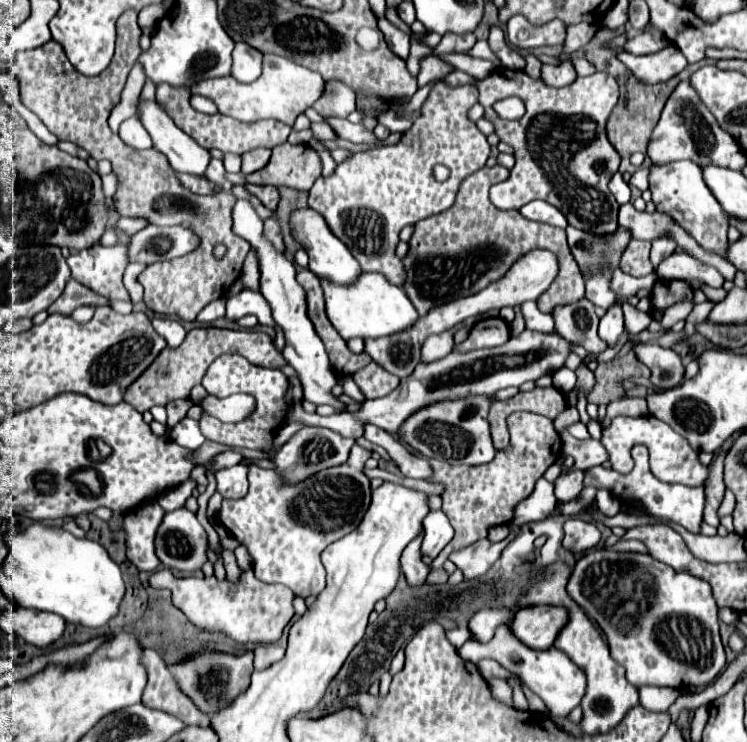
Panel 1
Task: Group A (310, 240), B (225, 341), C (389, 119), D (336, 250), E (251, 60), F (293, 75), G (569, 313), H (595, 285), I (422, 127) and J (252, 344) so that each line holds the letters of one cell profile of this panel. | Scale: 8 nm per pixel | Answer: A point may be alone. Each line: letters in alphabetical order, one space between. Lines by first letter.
A D
B J
C
E
F
G
H
I

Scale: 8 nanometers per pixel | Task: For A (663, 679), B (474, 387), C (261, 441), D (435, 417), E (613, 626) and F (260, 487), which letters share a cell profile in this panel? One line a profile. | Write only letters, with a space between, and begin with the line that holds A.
A E
B
C
D
F

